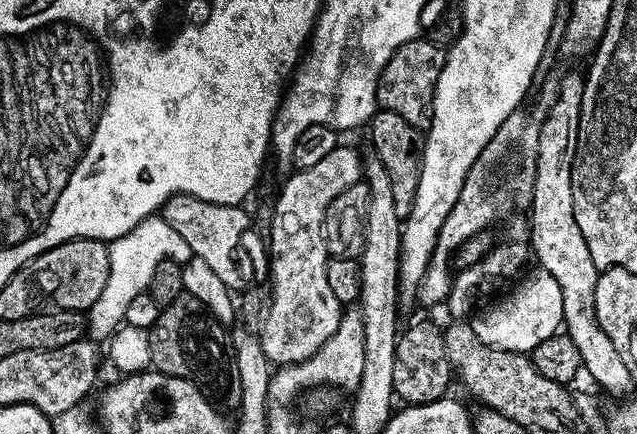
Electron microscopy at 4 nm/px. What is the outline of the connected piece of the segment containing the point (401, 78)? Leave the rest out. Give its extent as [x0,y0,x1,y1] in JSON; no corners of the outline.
[376,37,445,129]

